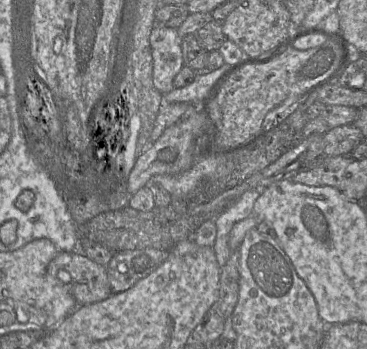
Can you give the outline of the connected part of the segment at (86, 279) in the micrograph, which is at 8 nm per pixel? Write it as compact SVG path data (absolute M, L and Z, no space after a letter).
M59 251L48 264L47 274L60 280L67 287L78 306L99 302L112 295L107 267L90 260L82 252Z

